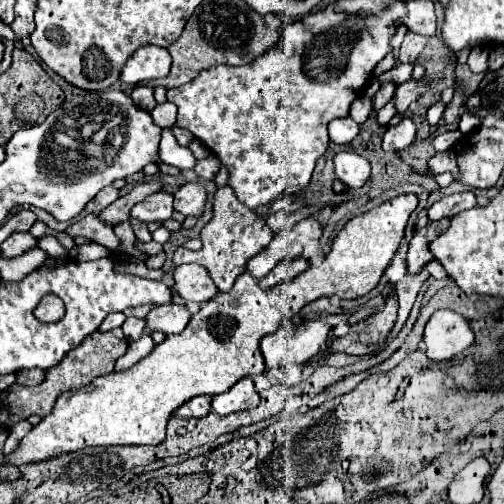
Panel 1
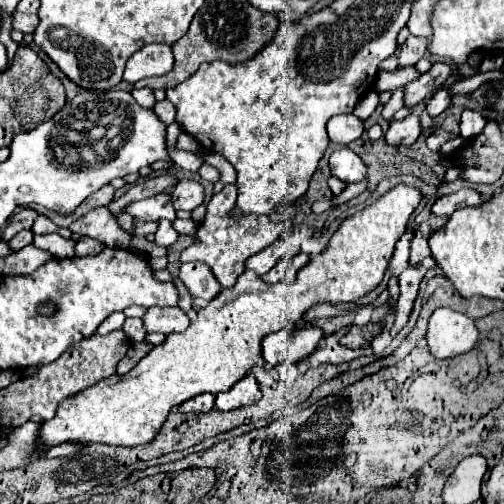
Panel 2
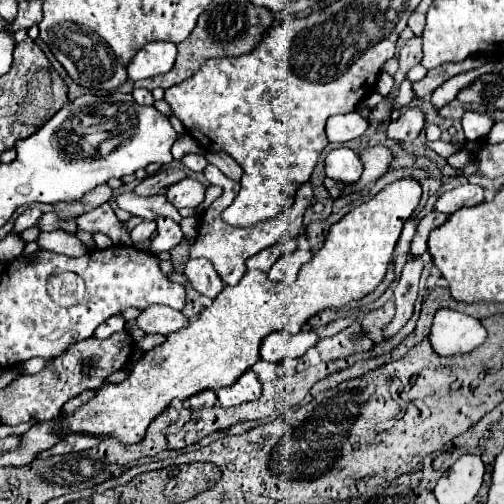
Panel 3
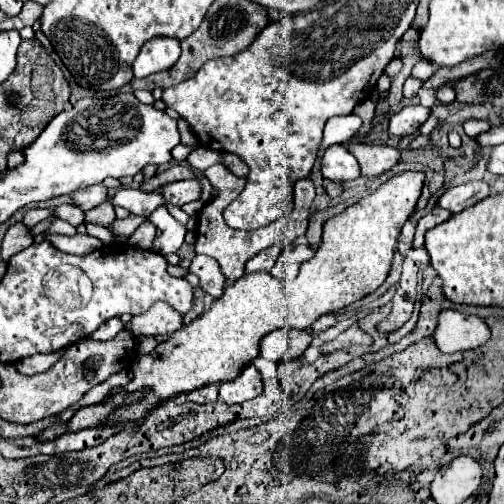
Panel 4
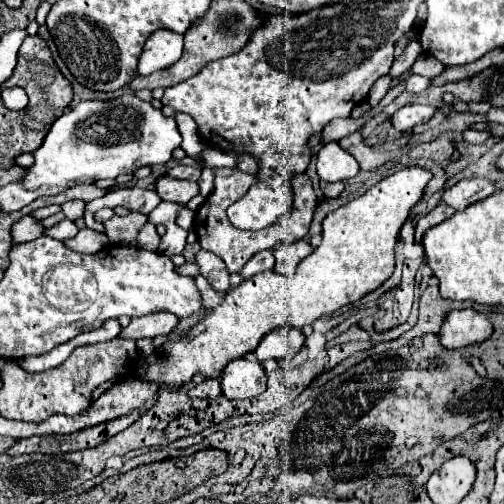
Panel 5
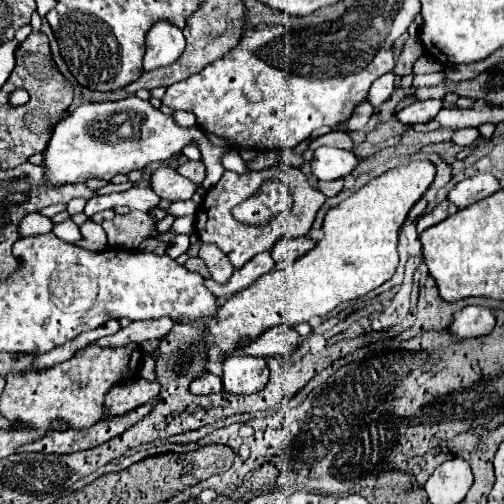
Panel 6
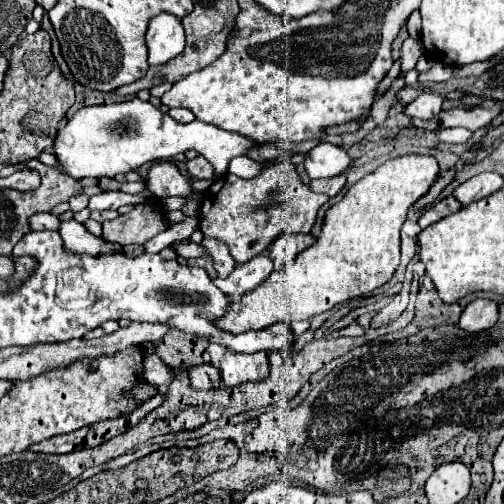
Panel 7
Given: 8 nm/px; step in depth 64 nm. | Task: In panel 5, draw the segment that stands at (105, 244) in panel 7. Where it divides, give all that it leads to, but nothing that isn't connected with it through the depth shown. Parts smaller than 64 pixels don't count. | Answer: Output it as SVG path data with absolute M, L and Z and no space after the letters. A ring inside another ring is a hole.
M62 220L58 224L54 224L52 228L48 228L48 236L56 238L56 240L66 240L66 238L74 238L78 234L78 228L74 222L70 220Z

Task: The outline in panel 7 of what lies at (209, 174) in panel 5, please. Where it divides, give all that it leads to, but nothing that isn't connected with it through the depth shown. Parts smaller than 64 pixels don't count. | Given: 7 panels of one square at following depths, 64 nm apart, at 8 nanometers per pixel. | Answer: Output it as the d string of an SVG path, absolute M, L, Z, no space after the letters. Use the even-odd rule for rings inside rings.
M140 98L126 100L120 104L100 104L100 106L84 106L80 108L68 122L62 122L58 128L58 136L54 140L54 156L60 162L60 172L72 176L74 180L80 180L84 176L92 178L114 178L116 174L126 174L130 170L140 168L146 162L156 162L156 160L168 160L174 154L186 152L186 150L196 150L200 152L214 168L214 177L222 176L228 168L230 158L234 156L244 156L252 146L256 146L252 140L226 132L222 128L216 128L212 124L204 124L200 120L194 120L190 124L180 124L172 120L168 114L160 112L154 108L150 102L142 102Z

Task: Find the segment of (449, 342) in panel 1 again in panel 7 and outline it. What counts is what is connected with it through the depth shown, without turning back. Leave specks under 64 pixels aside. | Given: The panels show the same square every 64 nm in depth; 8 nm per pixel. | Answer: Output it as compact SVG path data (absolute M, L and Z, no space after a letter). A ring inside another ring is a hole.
M474 300L460 314L458 326L464 332L482 332L496 324L498 320L498 304L492 300Z

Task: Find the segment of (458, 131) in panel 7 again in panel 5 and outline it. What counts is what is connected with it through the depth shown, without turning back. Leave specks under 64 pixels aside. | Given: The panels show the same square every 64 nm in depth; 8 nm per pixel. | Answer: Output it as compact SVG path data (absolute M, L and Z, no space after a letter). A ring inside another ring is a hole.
M464 130L464 138L466 138L466 142L480 144L480 142L486 142L488 138L494 138L494 134L492 134L492 132L476 132L476 130Z

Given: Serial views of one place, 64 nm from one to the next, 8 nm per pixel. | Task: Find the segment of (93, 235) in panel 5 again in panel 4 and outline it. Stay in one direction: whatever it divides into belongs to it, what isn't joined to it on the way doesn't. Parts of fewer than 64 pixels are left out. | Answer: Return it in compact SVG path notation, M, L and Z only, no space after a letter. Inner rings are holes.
M48 234L44 236L46 242L50 242L54 248L66 254L76 254L76 256L86 256L102 246L100 240L88 236L88 234L74 234L74 236L60 236L60 234Z

